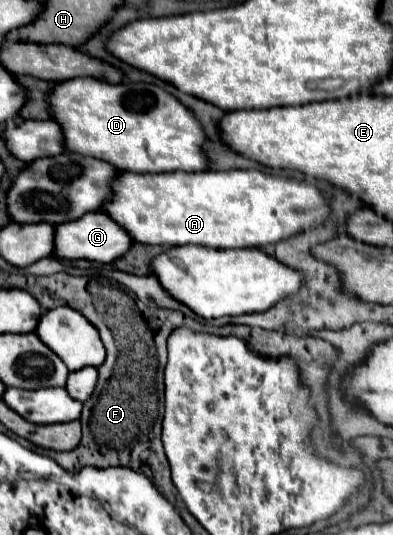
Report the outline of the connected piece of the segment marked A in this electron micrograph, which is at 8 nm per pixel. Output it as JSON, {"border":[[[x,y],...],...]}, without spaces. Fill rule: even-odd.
{"border":[[[258,169],[232,171],[200,171],[200,173],[120,173],[112,181],[112,195],[100,207],[140,245],[206,245],[212,249],[242,249],[264,247],[292,237],[312,225],[318,225],[328,215],[328,199],[310,183],[268,175]]]}

